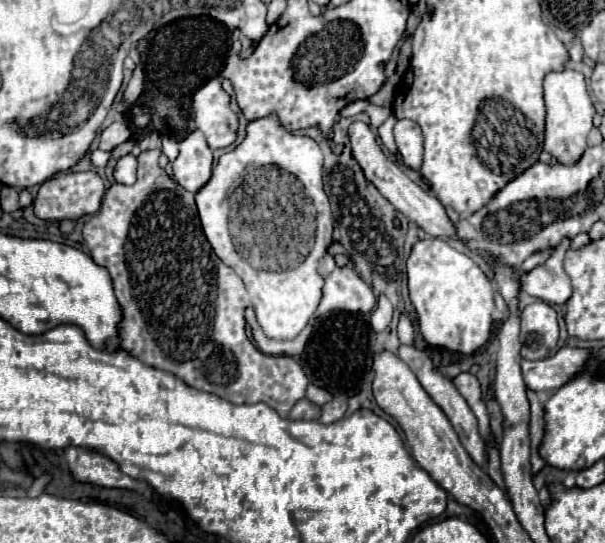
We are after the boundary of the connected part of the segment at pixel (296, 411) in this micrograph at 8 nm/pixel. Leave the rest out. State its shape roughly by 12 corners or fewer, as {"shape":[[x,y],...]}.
{"shape":[[306,398],[290,412],[290,420],[318,420],[320,408]]}

